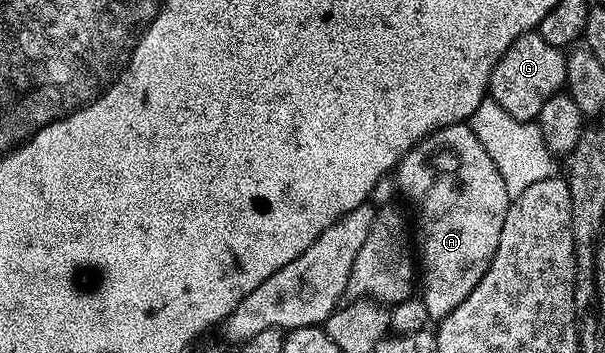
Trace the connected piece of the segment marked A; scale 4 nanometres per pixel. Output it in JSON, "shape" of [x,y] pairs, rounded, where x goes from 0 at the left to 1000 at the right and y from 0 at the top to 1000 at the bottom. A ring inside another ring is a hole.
{"shape":[[[754,346],[714,368],[698,402],[688,402],[653,473],[656,527],[669,561],[683,569],[689,603],[686,674],[693,688],[693,841],[706,861],[711,904],[727,907],[745,895],[752,873],[779,833],[779,816],[798,793],[808,768],[818,703],[825,703],[825,657],[841,598],[843,555],[818,453],[805,442],[805,419],[792,408],[780,354]]]}

